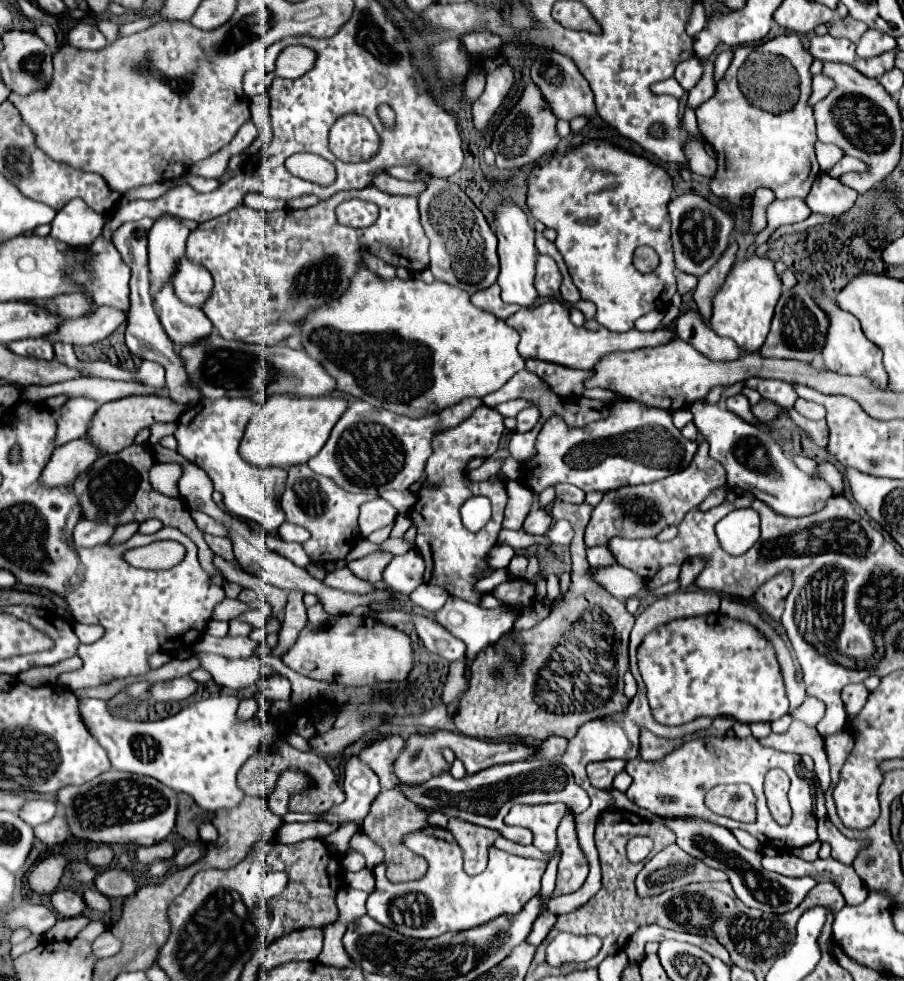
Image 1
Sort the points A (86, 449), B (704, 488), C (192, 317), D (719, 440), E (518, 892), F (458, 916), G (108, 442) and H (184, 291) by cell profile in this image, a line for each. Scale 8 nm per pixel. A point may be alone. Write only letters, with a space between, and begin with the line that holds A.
A
B
C
D
E F
G
H

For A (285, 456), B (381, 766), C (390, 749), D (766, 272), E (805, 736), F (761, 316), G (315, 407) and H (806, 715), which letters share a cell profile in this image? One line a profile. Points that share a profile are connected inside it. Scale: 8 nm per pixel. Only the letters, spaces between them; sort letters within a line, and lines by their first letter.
A G
B C
D F
E
H

